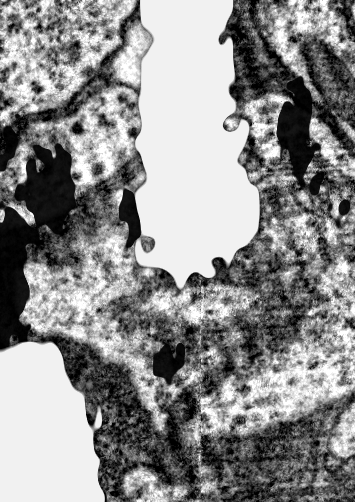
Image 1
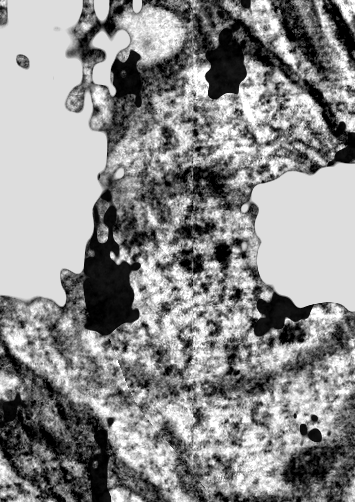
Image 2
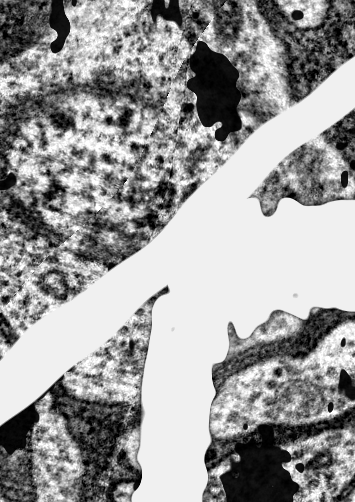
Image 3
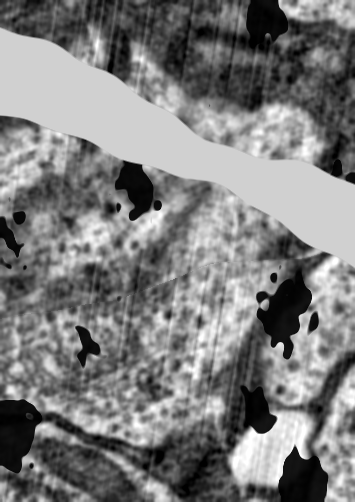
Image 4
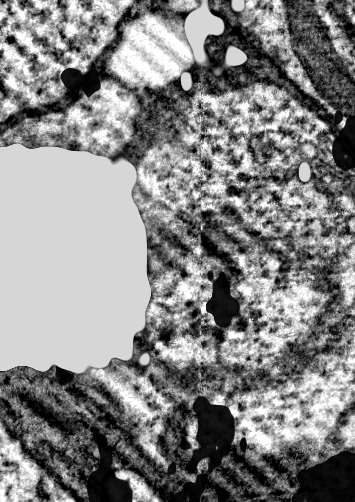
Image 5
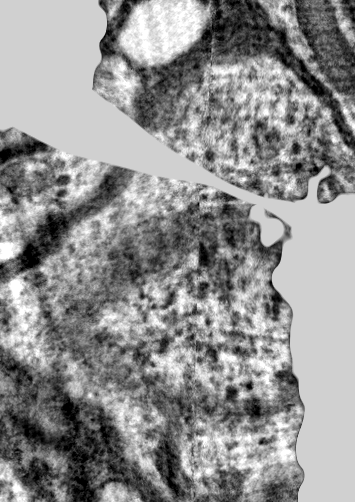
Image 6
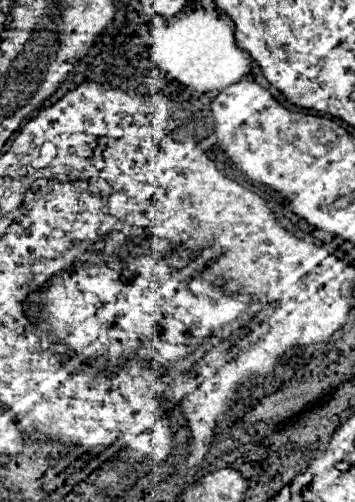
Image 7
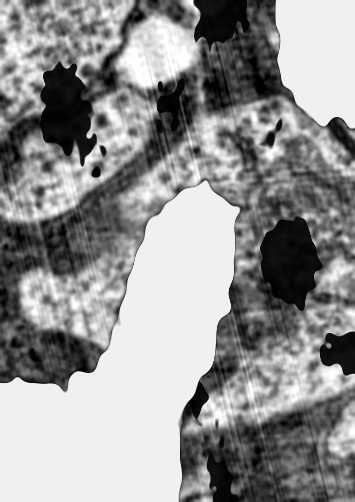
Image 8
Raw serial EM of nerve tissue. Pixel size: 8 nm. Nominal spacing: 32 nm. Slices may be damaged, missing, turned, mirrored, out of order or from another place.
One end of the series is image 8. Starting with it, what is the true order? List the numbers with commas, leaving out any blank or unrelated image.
8, 1, 4, 7, 5, 6, 3, 2

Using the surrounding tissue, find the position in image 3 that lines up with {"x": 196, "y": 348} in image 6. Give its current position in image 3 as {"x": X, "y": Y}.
{"x": 176, "y": 133}

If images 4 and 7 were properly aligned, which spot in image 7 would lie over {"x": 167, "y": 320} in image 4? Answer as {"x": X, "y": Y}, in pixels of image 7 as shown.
{"x": 141, "y": 210}

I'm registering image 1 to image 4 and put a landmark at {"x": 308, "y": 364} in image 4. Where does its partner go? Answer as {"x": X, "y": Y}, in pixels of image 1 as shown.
{"x": 96, "y": 121}

